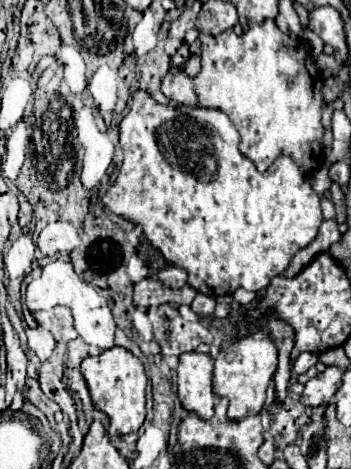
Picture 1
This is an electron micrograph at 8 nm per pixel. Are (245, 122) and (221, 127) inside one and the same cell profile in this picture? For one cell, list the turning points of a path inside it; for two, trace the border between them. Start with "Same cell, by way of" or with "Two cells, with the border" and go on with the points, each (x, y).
Two cells, with the border (173, 102), (175, 105), (218, 109), (227, 114), (240, 135), (240, 152), (246, 158), (249, 158), (260, 172), (265, 172), (278, 156), (289, 156)

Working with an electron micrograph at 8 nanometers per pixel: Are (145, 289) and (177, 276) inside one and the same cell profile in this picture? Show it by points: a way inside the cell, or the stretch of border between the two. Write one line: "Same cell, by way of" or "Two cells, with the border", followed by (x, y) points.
Two cells, with the border (156, 276), (156, 278), (160, 282), (162, 282), (162, 284), (168, 285), (170, 288), (172, 288), (172, 290), (181, 290), (187, 283)

